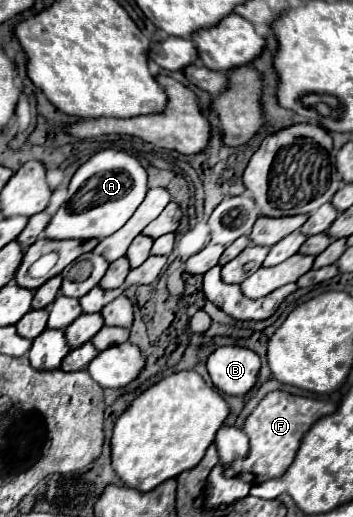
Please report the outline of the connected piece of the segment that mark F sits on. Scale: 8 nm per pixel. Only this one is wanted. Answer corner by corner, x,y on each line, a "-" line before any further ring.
283,390
269,392
243,424
243,432
249,436
251,448
245,460
237,460
231,464
231,468
237,472
237,478
253,484
257,480
269,480
281,476
287,470
287,466
293,462
301,438
311,428
311,424
315,424
319,418
327,414
333,414
335,410
337,406
331,400
319,400
317,404
315,398
295,396

